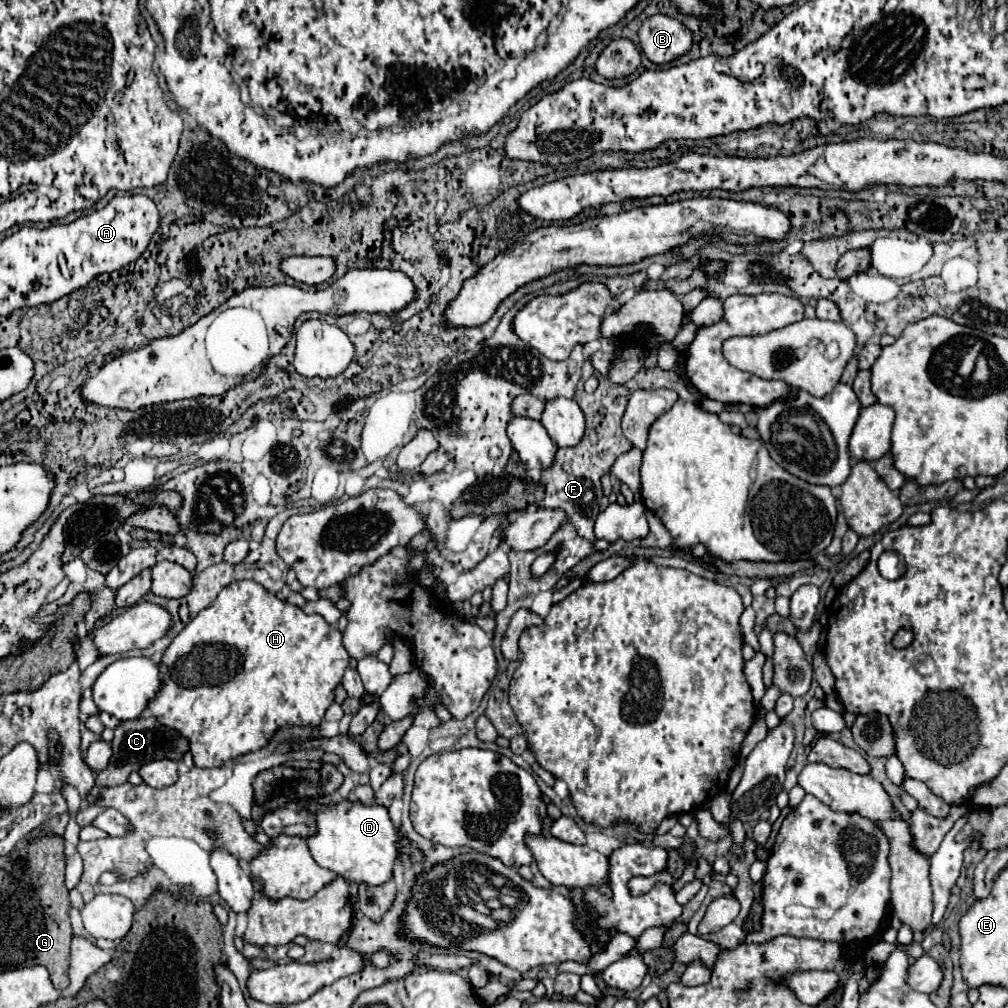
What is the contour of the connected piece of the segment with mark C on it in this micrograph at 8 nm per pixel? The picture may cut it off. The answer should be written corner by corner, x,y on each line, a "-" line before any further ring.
144,715
136,721
122,721
118,725
118,729
114,731
114,741
110,743
112,747
112,757
110,763
104,771
100,771
96,775
96,789
92,789
92,795
88,797
88,801
92,803
98,795
98,787
106,785
106,787
116,787
128,781
128,775
132,771
138,771
142,765
146,765
148,761
154,759
172,759
172,761
180,761
182,755
186,751
190,751
190,741
186,737
182,737
178,731
164,727
156,717
152,715

